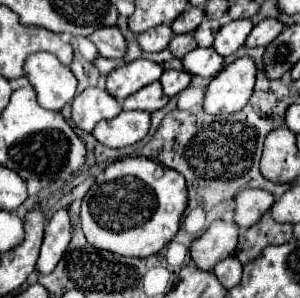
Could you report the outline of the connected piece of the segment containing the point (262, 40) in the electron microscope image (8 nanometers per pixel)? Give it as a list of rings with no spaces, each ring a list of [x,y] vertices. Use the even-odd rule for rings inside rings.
[[[265,19],[263,23],[259,23],[259,25],[253,27],[253,31],[247,37],[245,45],[247,47],[257,47],[257,45],[267,47],[281,33],[281,29],[283,29],[283,23],[279,19]]]

